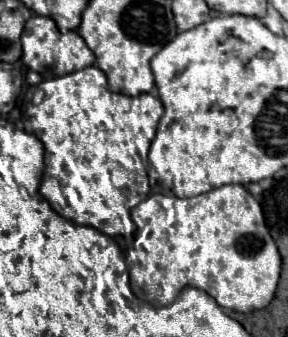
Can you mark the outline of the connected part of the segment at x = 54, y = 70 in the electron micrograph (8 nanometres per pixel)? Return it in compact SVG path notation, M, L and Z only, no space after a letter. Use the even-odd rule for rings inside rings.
M32 16L22 32L22 62L30 68L42 74L42 78L54 78L64 76L66 72L76 72L78 68L86 68L94 64L96 56L86 46L82 36L78 32L66 32L62 34L56 28L56 22L48 16Z

